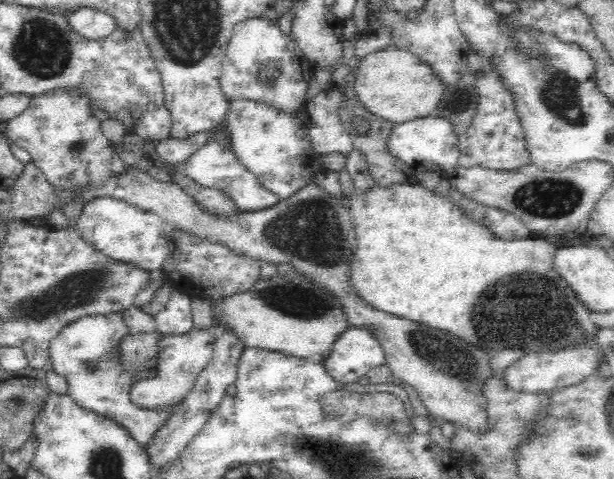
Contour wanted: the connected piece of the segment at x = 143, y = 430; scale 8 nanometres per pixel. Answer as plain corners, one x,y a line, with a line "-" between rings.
120,312
117,313
97,313
91,316
79,317
77,320
72,320
69,324
63,326
58,332
58,335
51,341
50,364
55,369
57,374
64,376
68,382
68,393
73,397
75,403
83,408
99,413
100,416
105,416
119,422
127,431
138,440
145,448
149,449
156,438
156,433
162,430
166,422
171,419
174,409
179,406
177,403
159,408
145,408
133,404
131,400
131,386
138,383
139,380
149,380
158,376
157,367
130,367
127,363
123,363
121,344
123,338
129,334
129,325
123,320

